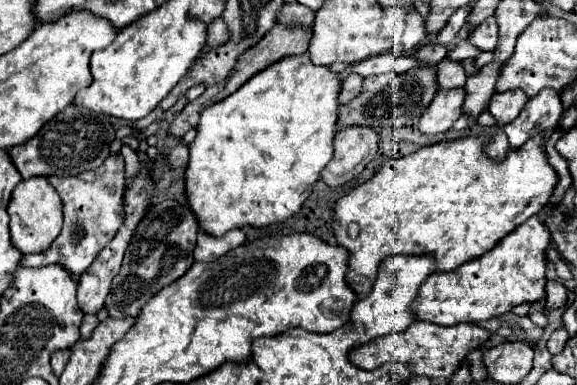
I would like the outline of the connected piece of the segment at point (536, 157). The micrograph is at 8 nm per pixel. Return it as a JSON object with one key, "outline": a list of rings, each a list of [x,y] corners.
{"outline":[[[465,137],[423,147],[411,155],[386,162],[367,183],[341,197],[333,211],[337,245],[349,253],[347,285],[359,299],[367,297],[377,279],[379,263],[389,255],[433,255],[435,271],[447,273],[493,249],[507,233],[537,215],[557,185],[557,173],[541,151],[541,137],[533,137],[521,149],[509,151],[503,163],[491,161],[483,151],[483,137]]]}

